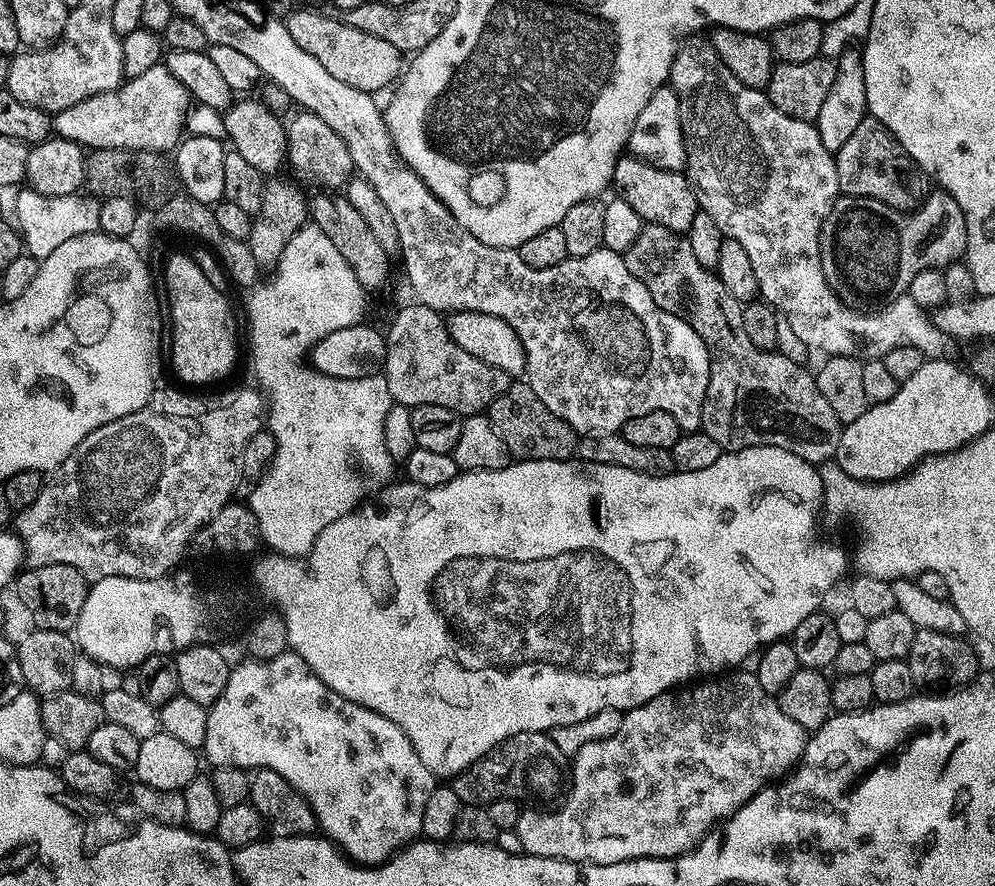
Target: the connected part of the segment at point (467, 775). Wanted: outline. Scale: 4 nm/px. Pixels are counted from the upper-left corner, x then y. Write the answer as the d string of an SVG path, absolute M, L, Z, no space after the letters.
M523 732L514 734L509 740L504 741L493 752L487 752L478 762L470 765L465 772L460 772L451 781L450 786L454 794L458 794L461 805L478 804L487 806L502 798L519 801L522 796L528 795L532 800L552 800L560 792L560 783L566 780L566 764L558 746L552 741L547 732Z

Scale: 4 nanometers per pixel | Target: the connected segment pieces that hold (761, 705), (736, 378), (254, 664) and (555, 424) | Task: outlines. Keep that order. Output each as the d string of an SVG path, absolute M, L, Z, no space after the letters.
M744 670L658 694L642 706L629 708L622 726L612 736L582 747L574 757L576 765L570 768L572 793L564 804L564 813L547 816L544 812L521 811L515 832L524 852L575 864L672 860L698 847L709 832L754 794L787 777L803 761L809 733L794 718L782 714L777 697L766 694L751 671L740 671Z
M645 223L640 229L638 238L634 238L634 242L629 246L627 252L623 253L623 258L630 274L634 274L634 278L638 278L638 282L642 282L642 286L646 286L646 290L650 290L650 298L654 298L657 306L678 318L682 318L692 327L694 334L698 334L698 338L702 338L702 342L706 342L706 350L710 358L710 382L706 386L706 398L702 402L700 426L703 432L710 434L710 438L714 438L714 442L720 444L721 449L735 450L738 448L753 448L754 446L778 446L782 450L790 450L790 454L798 454L798 458L806 458L806 462L817 466L831 461L835 457L832 455L840 448L842 425L838 414L834 414L834 410L830 410L826 398L822 398L822 390L818 390L815 375L811 371L807 372L807 367L804 364L786 358L779 350L763 352L758 346L754 346L754 342L750 342L750 337L746 334L746 326L742 326L744 310L741 301L736 300L734 294L730 294L730 290L726 290L726 286L722 286L719 276L713 269L702 266L702 262L698 262L694 250L690 250L687 235L670 230L661 224Z
M289 650L278 654L278 658L273 660L258 661L248 658L245 661L245 664L235 665L232 668L226 690L222 690L222 694L208 708L206 742L202 749L203 759L207 763L209 760L209 765L212 766L225 764L245 770L265 768L274 770L274 774L282 774L282 778L286 778L286 782L290 782L290 786L294 786L294 790L298 790L298 794L302 794L302 798L306 798L310 810L314 810L319 831L331 840L351 863L361 866L385 864L401 848L406 848L413 843L422 833L424 804L430 798L432 791L438 787L438 780L430 770L426 770L426 766L422 766L422 758L418 758L410 738L406 738L406 734L402 734L402 730L398 726L394 726L394 722L390 722L390 718L382 718L382 714L374 714L374 710L366 710L361 704L355 704L342 698L342 694L334 694L334 690L330 690L330 686L326 686L326 682L319 680L310 670L310 666L306 666L306 662L302 662L302 658L297 652Z
M513 382L505 392L498 394L486 415L516 460L570 460L576 456L578 433L558 418L558 414L546 410L546 402L534 394L527 382Z

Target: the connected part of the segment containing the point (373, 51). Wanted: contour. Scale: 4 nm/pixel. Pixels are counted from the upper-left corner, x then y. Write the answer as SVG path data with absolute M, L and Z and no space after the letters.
M308 8L301 12L293 11L286 20L290 38L294 38L294 42L306 50L306 54L318 58L318 62L322 62L323 68L332 77L346 82L346 86L373 94L380 94L383 88L391 89L399 81L406 64L402 53L383 38L374 38L374 34L366 34L366 30L355 28L347 19L332 16L311 12Z

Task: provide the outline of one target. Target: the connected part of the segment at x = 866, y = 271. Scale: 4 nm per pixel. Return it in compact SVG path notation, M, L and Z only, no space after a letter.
M943 190L929 191L923 204L913 212L899 212L874 198L858 198L841 194L832 203L832 208L826 214L820 231L822 274L833 294L841 303L853 310L883 308L885 304L905 295L910 282L914 282L918 274L931 268L943 270L949 264L957 263L967 250L968 235L962 206L958 206L958 202L954 202L952 195Z

